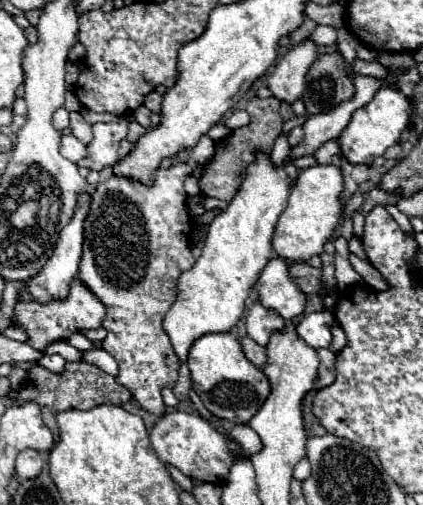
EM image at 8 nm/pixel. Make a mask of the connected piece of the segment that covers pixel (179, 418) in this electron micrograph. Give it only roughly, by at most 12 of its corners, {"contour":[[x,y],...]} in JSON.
{"contour":[[172,411],[150,431],[164,465],[222,485],[238,443]]}

